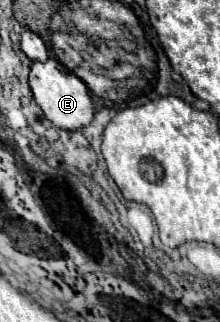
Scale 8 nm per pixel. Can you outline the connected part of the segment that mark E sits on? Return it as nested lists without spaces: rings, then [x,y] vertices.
[[[55,58],[31,64],[29,86],[33,90],[37,104],[53,122],[53,126],[63,130],[79,130],[93,120],[93,102],[87,86],[73,72],[67,72],[67,68],[63,68],[63,64],[59,64]]]

